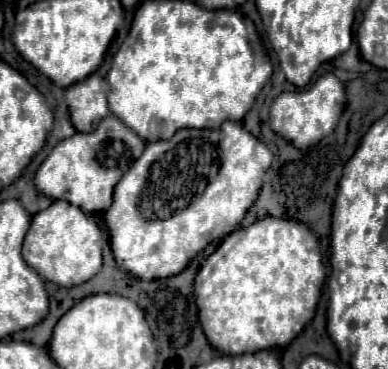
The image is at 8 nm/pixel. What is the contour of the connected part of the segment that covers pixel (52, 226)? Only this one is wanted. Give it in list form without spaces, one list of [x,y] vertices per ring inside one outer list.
[[[56,200],[32,218],[32,226],[24,238],[22,256],[26,264],[32,266],[44,280],[72,288],[90,280],[101,270],[102,246],[106,241],[100,226],[91,215],[64,200]]]

